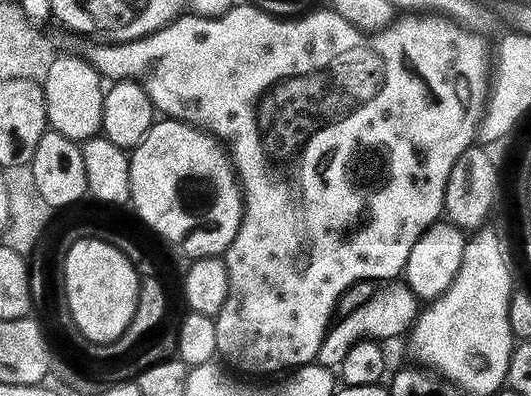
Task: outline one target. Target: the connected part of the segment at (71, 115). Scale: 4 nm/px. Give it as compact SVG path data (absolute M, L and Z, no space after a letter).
M60 52L53 59L49 75L43 86L45 115L50 128L56 129L65 139L84 142L91 137L100 136L103 127L104 78L83 58L71 53Z

